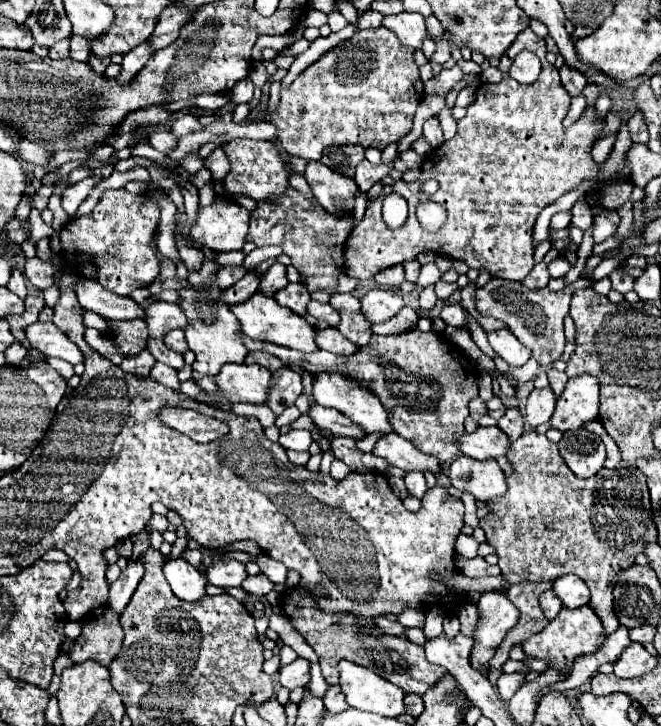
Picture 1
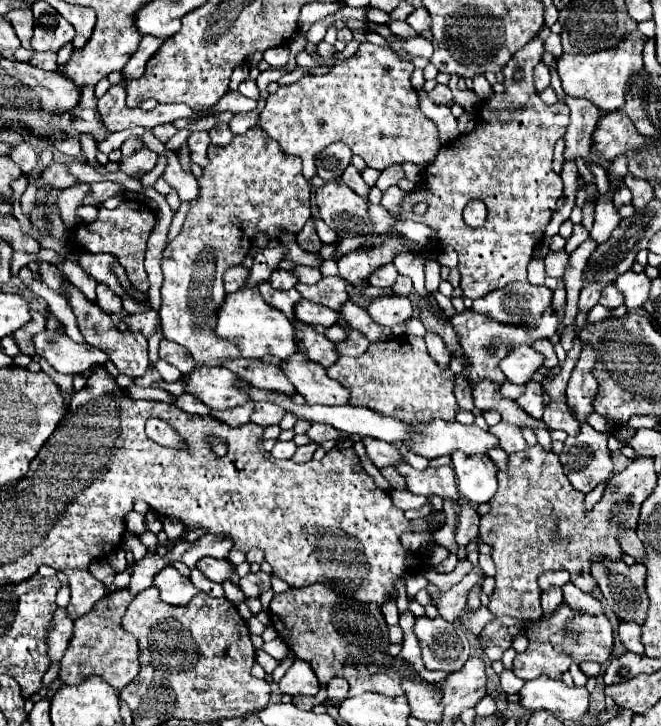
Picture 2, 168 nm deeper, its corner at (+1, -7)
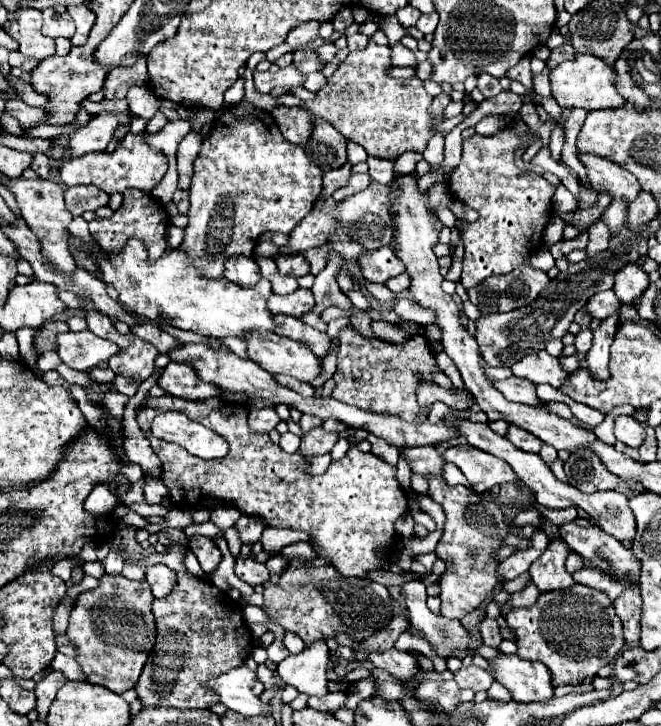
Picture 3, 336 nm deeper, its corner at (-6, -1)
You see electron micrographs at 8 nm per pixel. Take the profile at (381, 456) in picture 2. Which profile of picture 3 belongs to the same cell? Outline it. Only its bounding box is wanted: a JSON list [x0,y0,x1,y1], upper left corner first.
[407,447,443,475]

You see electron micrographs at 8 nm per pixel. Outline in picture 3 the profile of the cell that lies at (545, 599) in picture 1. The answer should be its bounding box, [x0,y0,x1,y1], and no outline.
[529,539,575,591]

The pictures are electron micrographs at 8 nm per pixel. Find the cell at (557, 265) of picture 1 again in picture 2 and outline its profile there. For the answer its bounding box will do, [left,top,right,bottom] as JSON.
[546,251,568,279]

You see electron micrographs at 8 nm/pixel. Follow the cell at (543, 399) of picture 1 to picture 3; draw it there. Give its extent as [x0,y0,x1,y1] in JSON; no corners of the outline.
[491,377,537,405]

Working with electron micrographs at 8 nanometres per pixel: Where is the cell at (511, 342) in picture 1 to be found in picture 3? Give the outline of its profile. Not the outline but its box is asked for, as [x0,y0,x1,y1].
[511,351,569,389]

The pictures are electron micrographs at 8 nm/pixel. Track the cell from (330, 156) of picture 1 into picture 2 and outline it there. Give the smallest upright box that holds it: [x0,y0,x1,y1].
[316,143,352,181]

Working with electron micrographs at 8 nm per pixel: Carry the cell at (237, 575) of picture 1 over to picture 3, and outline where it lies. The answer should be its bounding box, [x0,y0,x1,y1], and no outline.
[189,535,221,573]

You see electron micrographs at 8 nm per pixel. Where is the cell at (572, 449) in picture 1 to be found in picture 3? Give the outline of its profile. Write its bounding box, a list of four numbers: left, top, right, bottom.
[565,449,619,493]

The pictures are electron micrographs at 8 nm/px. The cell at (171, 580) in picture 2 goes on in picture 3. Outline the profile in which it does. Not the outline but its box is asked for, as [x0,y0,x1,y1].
[145,565,177,599]

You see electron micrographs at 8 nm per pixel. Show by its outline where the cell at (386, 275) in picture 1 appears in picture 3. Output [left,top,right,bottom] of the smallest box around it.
[357,247,405,283]

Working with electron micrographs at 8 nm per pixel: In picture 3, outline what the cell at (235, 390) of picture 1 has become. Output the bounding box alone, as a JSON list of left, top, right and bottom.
[157,361,221,401]

